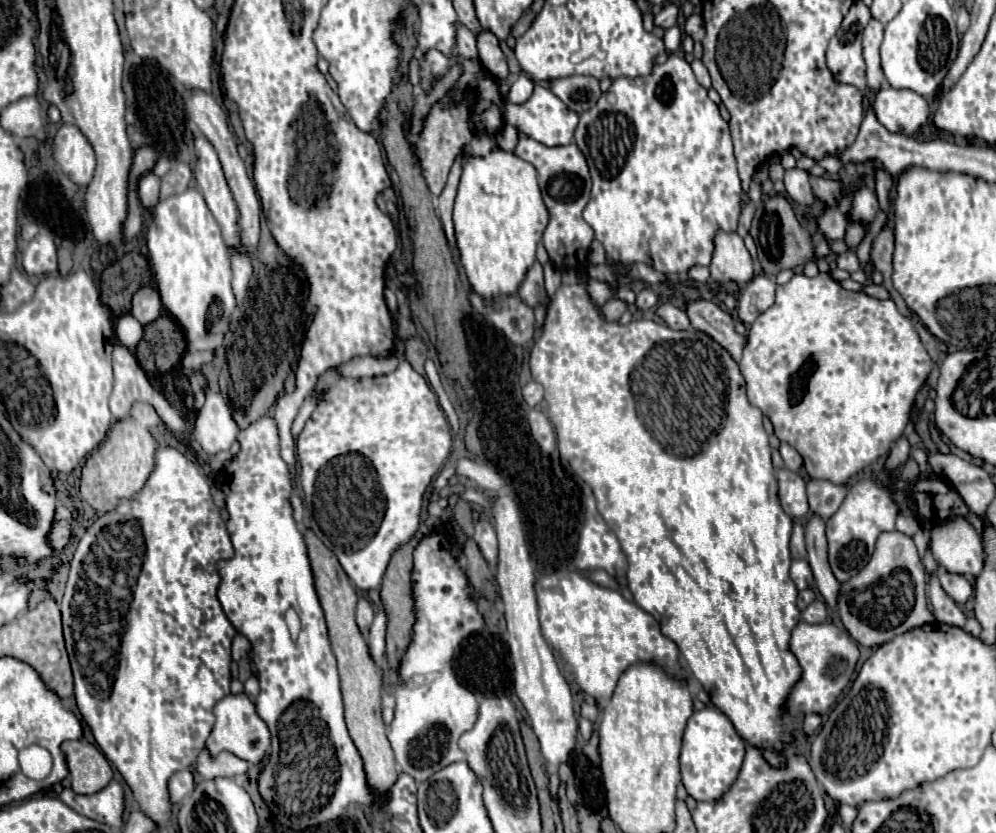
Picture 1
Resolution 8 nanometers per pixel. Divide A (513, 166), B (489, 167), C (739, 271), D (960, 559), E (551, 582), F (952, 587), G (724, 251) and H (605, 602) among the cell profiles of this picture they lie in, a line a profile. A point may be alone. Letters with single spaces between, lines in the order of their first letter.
A B
C G
D
E H
F

